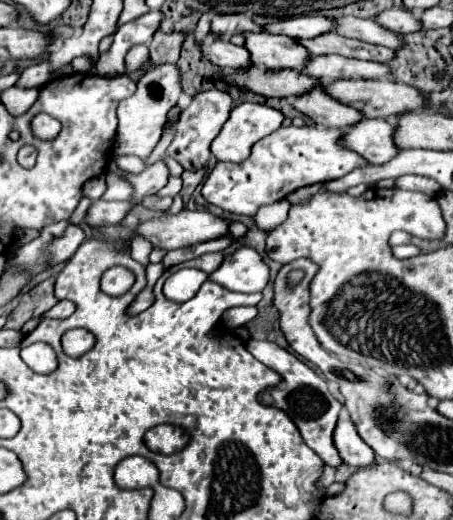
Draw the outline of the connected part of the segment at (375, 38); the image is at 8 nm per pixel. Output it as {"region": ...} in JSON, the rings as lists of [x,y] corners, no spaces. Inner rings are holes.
{"region":[[[339,16],[339,18],[335,18],[335,22],[339,22],[339,26],[335,26],[335,32],[341,36],[347,36],[347,38],[357,38],[357,40],[371,42],[371,44],[381,44],[391,50],[395,50],[403,44],[397,34],[385,30],[375,20],[369,20],[369,18]]]}

